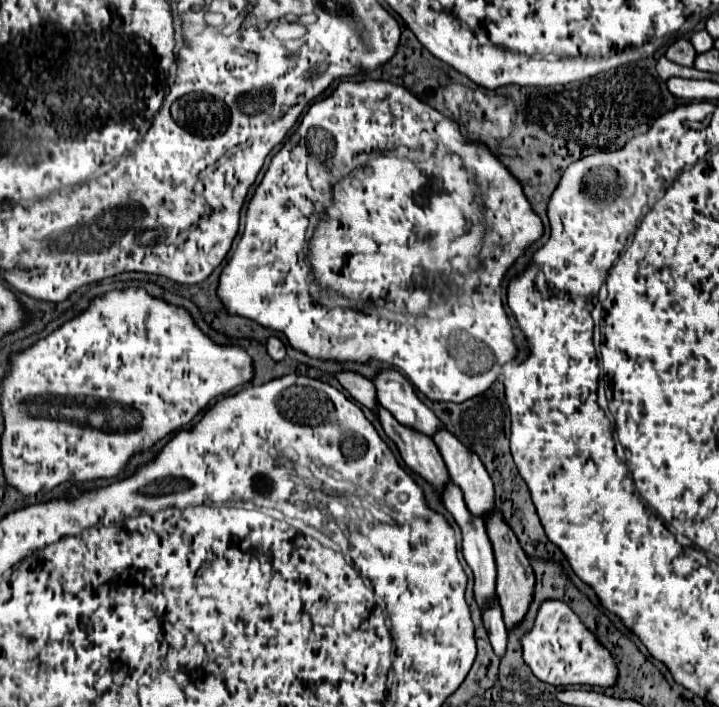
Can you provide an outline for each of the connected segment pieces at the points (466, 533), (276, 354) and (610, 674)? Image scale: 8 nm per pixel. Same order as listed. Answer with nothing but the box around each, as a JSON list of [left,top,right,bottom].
[[444,482,496,612],[266,336,286,362],[522,600,618,688]]

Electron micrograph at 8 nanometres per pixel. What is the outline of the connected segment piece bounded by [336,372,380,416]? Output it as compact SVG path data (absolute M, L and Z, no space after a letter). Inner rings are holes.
M342 372L336 376L338 382L350 392L352 398L356 398L360 404L364 404L366 408L372 410L372 414L378 416L378 394L376 394L376 388L372 384L372 380L356 374L356 372Z

